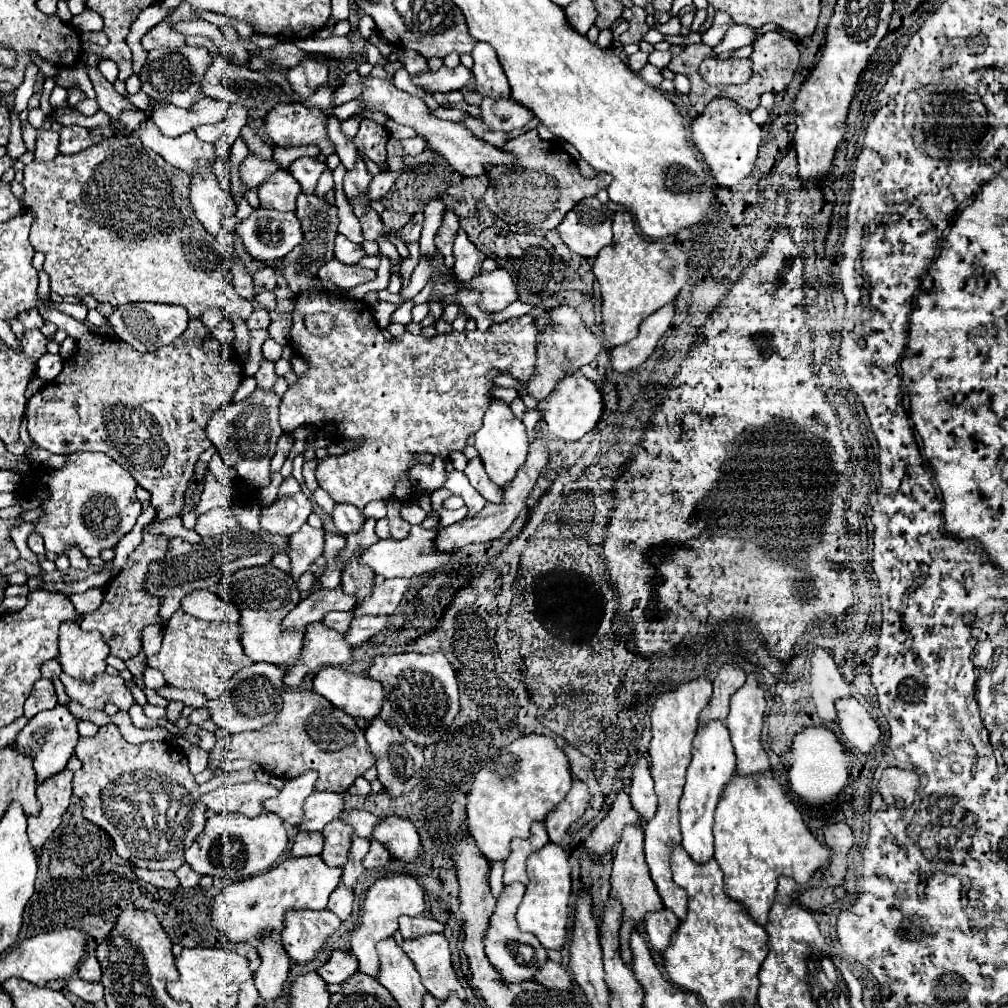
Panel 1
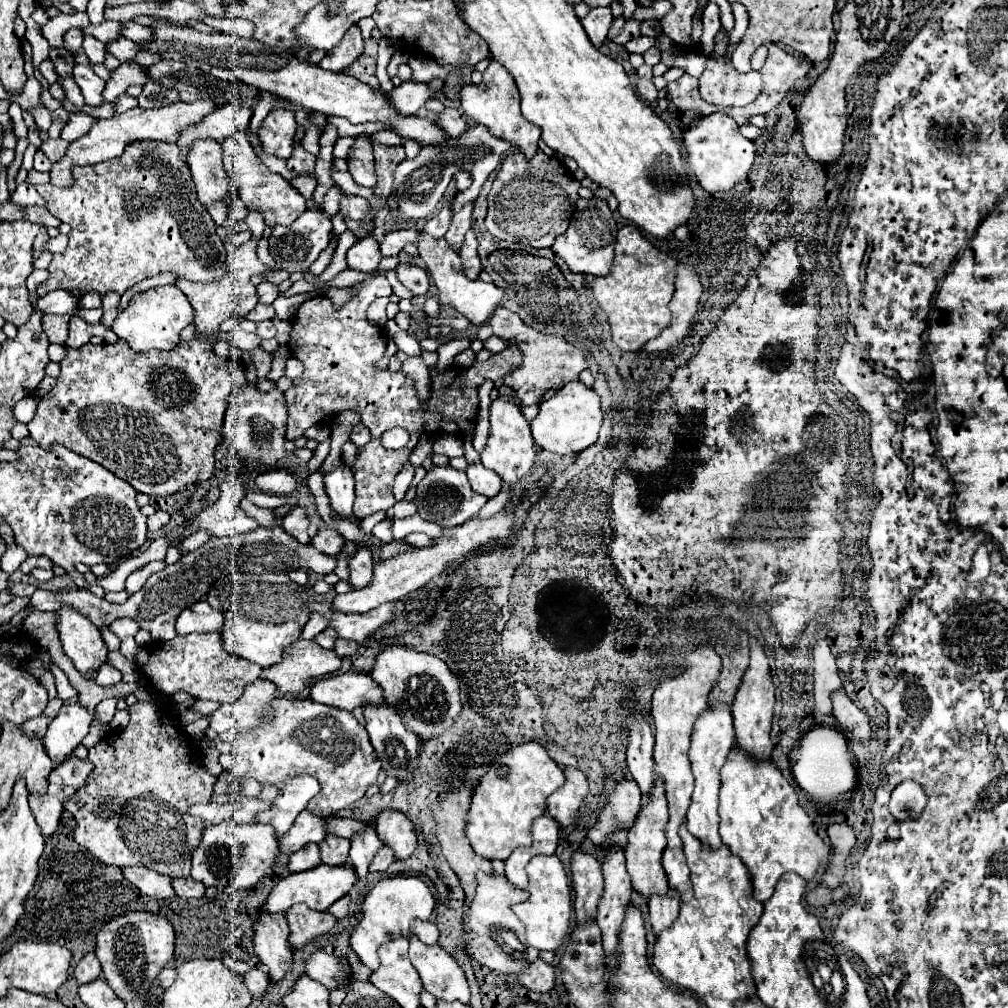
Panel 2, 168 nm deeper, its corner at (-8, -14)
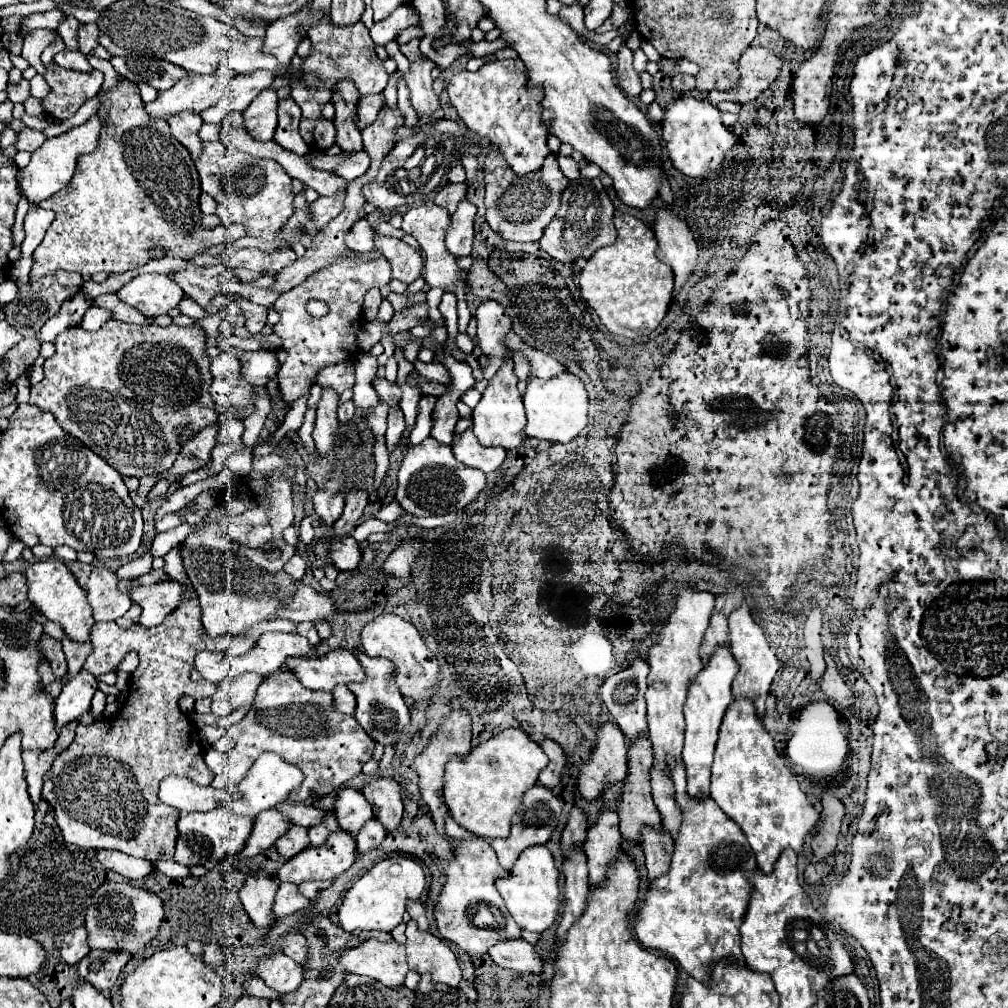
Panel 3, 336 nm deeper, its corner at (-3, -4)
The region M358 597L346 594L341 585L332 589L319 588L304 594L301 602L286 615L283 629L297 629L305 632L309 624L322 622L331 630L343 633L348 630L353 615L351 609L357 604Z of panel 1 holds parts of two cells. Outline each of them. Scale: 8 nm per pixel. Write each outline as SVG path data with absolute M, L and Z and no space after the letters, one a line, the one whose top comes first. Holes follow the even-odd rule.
M341 585L332 589L319 588L304 594L301 602L286 615L283 629L297 629L305 632L309 624L321 622L325 614L333 611L350 612L357 604L358 597L346 594Z
M333 611L325 614L321 622L331 630L343 633L345 630L348 630L352 619L353 615L350 612Z

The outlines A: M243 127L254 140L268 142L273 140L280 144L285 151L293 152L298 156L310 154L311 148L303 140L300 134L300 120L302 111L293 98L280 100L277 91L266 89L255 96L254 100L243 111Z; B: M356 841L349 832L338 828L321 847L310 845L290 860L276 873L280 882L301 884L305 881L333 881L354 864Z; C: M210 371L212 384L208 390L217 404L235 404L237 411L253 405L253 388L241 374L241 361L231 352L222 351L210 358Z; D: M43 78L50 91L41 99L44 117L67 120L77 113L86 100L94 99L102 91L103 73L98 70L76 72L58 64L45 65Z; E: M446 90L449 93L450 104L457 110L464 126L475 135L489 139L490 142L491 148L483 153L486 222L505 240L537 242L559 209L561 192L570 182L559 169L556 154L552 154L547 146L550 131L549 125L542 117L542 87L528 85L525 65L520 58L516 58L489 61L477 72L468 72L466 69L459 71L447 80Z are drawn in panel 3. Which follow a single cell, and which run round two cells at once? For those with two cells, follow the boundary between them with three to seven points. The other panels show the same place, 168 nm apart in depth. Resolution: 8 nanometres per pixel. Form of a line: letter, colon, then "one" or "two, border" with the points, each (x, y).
A: two, border (279, 99), (276, 105), (276, 128), (272, 139)
B: one
C: one
D: one
E: two, border (491, 148), (495, 148), (518, 175), (536, 171), (543, 160), (551, 154)

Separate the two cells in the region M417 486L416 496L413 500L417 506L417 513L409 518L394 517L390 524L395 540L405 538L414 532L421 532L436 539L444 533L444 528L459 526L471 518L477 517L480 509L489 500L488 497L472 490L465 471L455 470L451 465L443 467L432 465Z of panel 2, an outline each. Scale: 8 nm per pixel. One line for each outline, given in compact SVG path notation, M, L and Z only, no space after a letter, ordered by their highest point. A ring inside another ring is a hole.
M432 465L417 486L416 496L413 500L417 506L417 514L424 520L430 520L443 528L459 526L471 518L477 517L480 509L489 500L488 497L472 490L465 471L455 470L451 465L443 467Z
M417 513L409 518L396 518L392 520L391 531L395 540L405 538L414 532L421 532L427 534L432 539L438 538L444 533L443 526L437 525L437 523L430 520L424 520Z

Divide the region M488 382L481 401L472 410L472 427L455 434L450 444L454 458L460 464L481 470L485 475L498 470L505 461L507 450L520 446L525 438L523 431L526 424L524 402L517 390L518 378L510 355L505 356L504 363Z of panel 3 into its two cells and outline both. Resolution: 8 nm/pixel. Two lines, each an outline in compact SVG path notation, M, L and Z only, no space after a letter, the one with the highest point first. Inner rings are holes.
M510 355L505 356L504 363L488 382L481 401L472 410L473 433L485 447L502 447L506 451L515 449L525 438L523 431L526 424L526 412L522 396L517 390L518 378Z
M473 427L467 428L461 434L455 434L450 444L454 458L468 468L483 471L485 475L498 470L506 457L502 447L485 447L481 445L473 433Z

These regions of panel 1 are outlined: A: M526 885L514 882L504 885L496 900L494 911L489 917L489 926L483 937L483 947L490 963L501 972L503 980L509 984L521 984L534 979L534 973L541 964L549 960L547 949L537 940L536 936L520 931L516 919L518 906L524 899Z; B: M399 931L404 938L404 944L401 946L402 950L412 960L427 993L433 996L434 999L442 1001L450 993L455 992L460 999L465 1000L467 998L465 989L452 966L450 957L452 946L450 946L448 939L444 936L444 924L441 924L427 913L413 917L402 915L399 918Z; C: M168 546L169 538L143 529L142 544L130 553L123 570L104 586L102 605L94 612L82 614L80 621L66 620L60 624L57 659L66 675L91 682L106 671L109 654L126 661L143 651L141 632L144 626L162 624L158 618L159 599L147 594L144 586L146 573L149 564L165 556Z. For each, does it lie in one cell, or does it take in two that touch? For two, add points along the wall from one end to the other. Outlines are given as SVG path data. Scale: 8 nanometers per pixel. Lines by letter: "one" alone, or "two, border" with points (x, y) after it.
A: one
B: two, border (442, 933), (432, 932), (404, 939)
C: two, border (79, 621), (78, 623), (83, 629), (95, 630), (101, 636), (109, 649), (109, 653)

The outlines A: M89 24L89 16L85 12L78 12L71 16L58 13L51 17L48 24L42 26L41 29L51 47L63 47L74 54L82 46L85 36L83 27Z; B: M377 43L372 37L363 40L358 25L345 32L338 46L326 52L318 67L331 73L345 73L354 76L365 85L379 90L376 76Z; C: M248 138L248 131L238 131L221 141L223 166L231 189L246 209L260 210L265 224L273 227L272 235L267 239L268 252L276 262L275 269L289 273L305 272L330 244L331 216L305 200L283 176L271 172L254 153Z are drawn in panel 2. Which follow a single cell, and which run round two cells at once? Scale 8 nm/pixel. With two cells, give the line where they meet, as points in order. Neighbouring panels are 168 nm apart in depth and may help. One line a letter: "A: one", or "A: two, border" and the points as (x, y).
A: two, border (82, 27), (71, 27), (62, 36), (63, 46)
B: two, border (365, 40), (361, 54), (343, 72)
C: two, border (310, 204), (290, 224), (277, 224), (273, 227)

